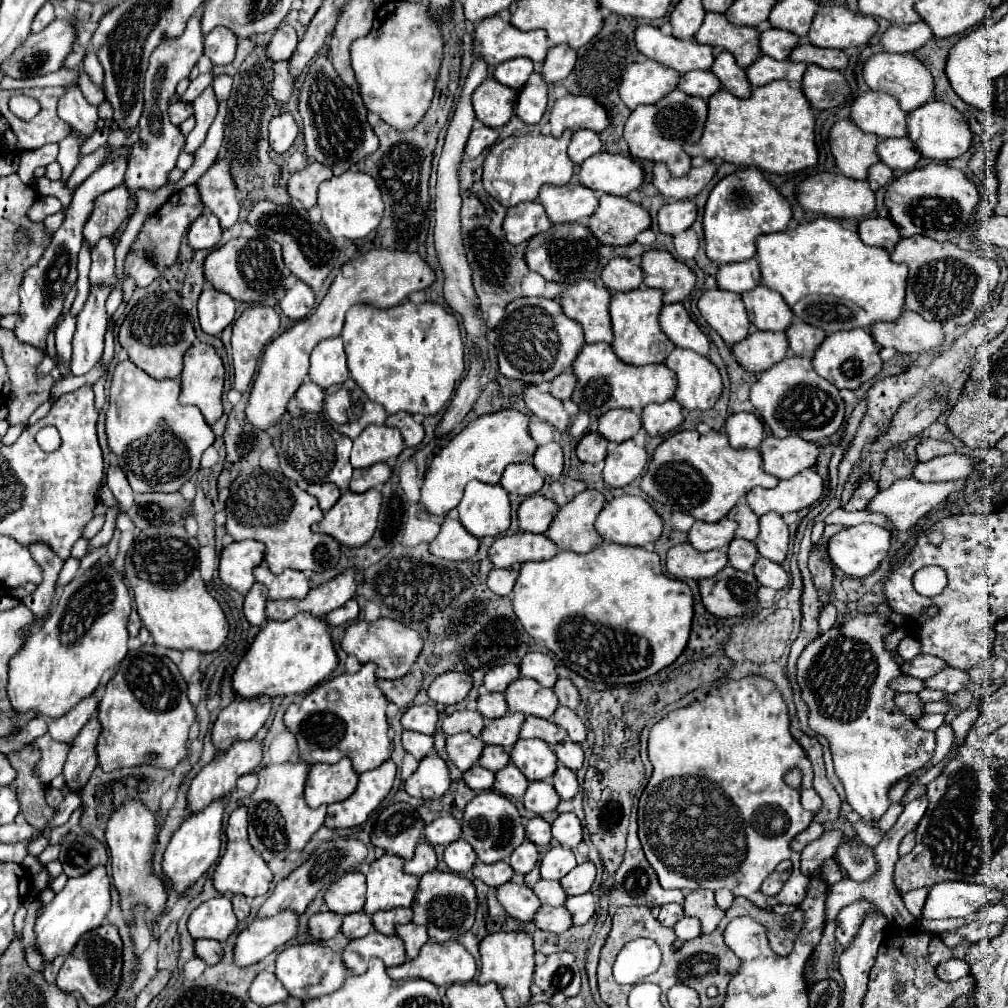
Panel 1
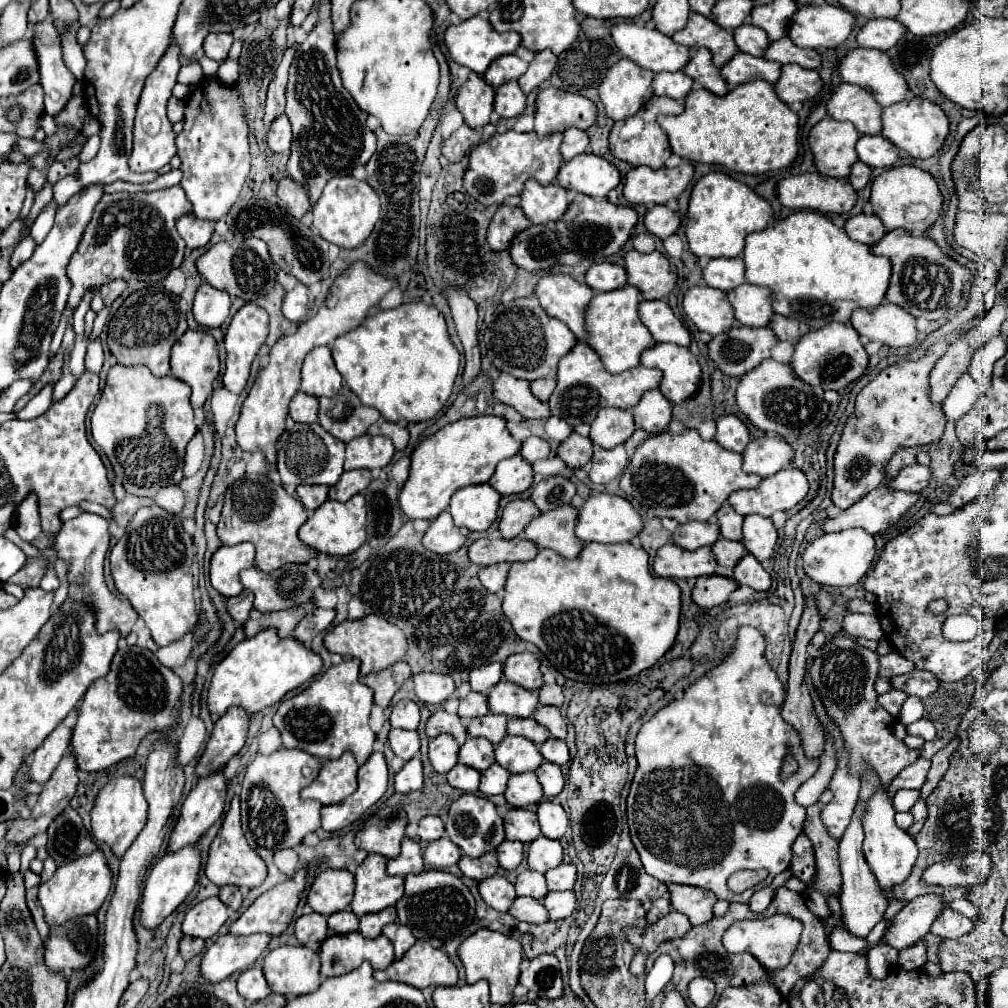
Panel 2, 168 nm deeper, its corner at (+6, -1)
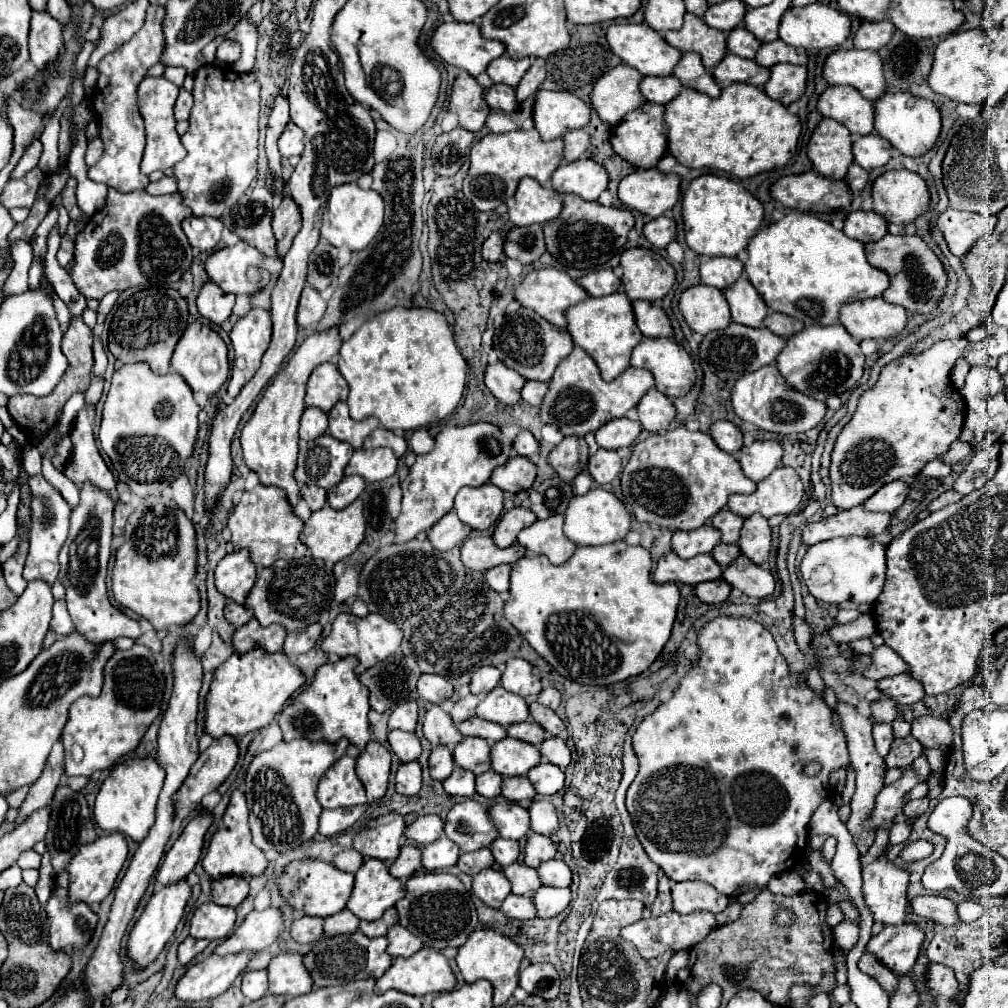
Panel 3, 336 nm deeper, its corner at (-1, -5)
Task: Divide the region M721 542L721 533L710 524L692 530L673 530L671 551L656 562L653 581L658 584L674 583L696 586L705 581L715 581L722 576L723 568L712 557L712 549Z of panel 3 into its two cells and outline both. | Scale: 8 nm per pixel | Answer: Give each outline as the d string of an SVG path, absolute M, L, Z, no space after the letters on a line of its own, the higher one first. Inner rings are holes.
M710 524L692 530L673 530L671 550L681 559L691 559L696 555L711 554L721 542L721 533Z
M670 551L656 562L653 581L658 584L674 583L696 586L705 581L715 581L722 576L723 568L712 554L701 554L691 559L681 559Z

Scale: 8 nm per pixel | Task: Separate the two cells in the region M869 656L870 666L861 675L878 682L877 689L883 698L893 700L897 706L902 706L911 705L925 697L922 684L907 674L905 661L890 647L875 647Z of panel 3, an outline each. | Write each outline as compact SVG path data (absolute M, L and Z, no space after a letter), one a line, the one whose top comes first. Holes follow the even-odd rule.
M880 645L875 647L872 653L869 653L871 663L868 668L861 674L868 679L876 681L891 677L898 674L907 674L907 665L902 658L899 658L898 653L887 647Z
M908 674L884 677L877 682L877 689L882 693L883 698L895 701L897 706L911 705L925 697L922 684Z

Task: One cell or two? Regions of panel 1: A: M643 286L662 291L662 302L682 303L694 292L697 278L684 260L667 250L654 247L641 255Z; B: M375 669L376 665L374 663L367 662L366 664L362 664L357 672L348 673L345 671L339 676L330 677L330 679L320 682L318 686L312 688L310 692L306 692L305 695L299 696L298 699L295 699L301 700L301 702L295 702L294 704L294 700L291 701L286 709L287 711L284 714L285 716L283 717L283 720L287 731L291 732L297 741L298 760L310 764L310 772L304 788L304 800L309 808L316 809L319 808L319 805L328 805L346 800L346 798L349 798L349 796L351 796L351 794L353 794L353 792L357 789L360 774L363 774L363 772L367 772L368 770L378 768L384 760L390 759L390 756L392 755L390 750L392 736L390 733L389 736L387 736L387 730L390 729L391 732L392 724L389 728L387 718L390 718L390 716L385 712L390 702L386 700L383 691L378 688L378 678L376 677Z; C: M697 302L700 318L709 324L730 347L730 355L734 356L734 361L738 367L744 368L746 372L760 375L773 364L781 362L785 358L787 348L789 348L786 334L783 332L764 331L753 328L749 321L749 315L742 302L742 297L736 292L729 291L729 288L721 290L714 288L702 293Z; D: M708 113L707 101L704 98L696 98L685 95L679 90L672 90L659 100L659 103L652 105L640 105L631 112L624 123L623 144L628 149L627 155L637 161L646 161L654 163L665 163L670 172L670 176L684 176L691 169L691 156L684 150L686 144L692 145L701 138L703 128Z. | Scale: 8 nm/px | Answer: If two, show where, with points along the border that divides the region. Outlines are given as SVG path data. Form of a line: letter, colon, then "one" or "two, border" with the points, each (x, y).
A: one
B: two, border (310, 765), (347, 757), (359, 775)
C: two, border (753, 328), (744, 337), (729, 346)
D: one

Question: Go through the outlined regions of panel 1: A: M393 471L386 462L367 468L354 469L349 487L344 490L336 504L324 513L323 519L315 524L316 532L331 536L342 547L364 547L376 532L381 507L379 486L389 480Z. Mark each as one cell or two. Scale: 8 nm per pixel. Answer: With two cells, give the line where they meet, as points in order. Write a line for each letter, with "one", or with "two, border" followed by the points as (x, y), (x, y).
A: two, border (377, 489), (370, 488), (360, 493), (347, 490)

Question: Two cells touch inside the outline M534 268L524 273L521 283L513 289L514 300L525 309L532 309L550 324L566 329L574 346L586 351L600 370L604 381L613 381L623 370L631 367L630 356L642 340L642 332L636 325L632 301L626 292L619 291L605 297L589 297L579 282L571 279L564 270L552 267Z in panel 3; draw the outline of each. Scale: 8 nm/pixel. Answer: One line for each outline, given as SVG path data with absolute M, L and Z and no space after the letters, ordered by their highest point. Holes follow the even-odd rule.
M551 264L552 267L534 268L533 271L524 273L521 283L513 289L514 300L525 309L532 309L538 313L539 317L543 317L550 324L559 329L566 328L566 309L571 305L577 305L579 301L585 301L588 298L586 291L579 285L579 282L571 279L564 270L559 270Z
M623 291L611 293L611 295L606 295L605 297L593 298L588 296L585 301L579 301L577 305L571 305L570 308L566 309L566 332L570 334L574 346L586 351L594 359L602 379L606 382L613 381L618 377L618 374L623 373L623 370L631 367L631 352L642 340L642 332L638 330L634 314L632 301L627 297L626 292Z

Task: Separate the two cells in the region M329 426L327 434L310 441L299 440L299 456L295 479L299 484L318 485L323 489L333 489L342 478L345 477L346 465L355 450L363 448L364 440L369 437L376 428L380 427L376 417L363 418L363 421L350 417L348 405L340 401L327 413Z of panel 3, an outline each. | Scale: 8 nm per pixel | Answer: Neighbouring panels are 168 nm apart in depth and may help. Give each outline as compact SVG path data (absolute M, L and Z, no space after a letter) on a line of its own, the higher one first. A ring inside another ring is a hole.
M340 401L332 407L327 413L327 420L329 420L327 434L330 434L335 440L346 441L355 450L363 448L366 437L380 427L376 417L363 418L363 421L354 420L350 417L345 401Z
M330 434L310 441L299 440L295 479L300 485L333 489L345 477L346 465L349 465L354 451L352 445L335 440Z

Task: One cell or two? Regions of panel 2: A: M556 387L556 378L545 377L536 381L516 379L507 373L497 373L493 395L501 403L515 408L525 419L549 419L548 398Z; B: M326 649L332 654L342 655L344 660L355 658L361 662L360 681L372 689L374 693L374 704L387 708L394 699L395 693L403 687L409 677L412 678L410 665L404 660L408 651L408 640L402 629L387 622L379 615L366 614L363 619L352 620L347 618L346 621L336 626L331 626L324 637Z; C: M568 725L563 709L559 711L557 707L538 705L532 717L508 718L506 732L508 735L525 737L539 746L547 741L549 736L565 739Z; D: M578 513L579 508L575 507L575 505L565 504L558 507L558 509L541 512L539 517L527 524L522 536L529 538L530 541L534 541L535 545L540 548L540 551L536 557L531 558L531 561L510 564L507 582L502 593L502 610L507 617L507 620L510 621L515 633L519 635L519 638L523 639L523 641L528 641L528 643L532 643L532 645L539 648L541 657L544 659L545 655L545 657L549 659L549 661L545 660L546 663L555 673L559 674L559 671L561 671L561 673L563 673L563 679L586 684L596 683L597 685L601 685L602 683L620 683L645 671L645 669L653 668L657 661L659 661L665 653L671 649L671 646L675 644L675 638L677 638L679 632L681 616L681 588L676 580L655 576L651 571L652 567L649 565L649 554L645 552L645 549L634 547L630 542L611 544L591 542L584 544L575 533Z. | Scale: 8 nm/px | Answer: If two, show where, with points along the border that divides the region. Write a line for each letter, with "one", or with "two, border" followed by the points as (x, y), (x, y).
A: two, border (530, 382), (530, 390), (539, 399), (547, 402)
B: two, border (403, 660), (401, 659), (383, 670), (360, 676)
C: two, border (531, 718), (541, 724), (551, 735)
D: two, border (584, 544), (578, 553), (571, 558), (566, 558), (551, 548), (540, 548)

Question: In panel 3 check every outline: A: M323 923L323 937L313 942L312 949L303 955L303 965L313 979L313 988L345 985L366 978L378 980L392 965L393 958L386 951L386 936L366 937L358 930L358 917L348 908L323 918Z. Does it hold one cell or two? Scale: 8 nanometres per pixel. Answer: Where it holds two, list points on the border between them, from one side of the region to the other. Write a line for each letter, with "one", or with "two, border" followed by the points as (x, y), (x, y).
A: two, border (357, 930), (328, 937), (324, 935)

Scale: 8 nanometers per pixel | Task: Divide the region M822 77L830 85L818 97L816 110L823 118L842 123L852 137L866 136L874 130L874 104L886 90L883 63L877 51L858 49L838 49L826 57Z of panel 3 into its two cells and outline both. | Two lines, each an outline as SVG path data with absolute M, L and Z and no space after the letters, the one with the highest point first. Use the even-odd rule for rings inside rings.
M839 48L832 50L823 64L822 77L830 86L850 85L870 102L887 92L877 51Z
M850 85L826 87L818 97L816 110L823 118L842 123L852 137L866 136L874 130L874 104Z

